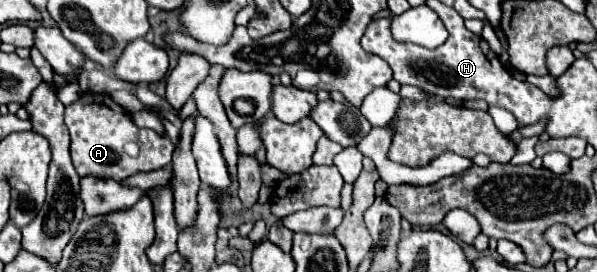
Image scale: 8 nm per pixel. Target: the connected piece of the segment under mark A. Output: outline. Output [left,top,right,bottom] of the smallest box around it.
[65,92,173,180]

